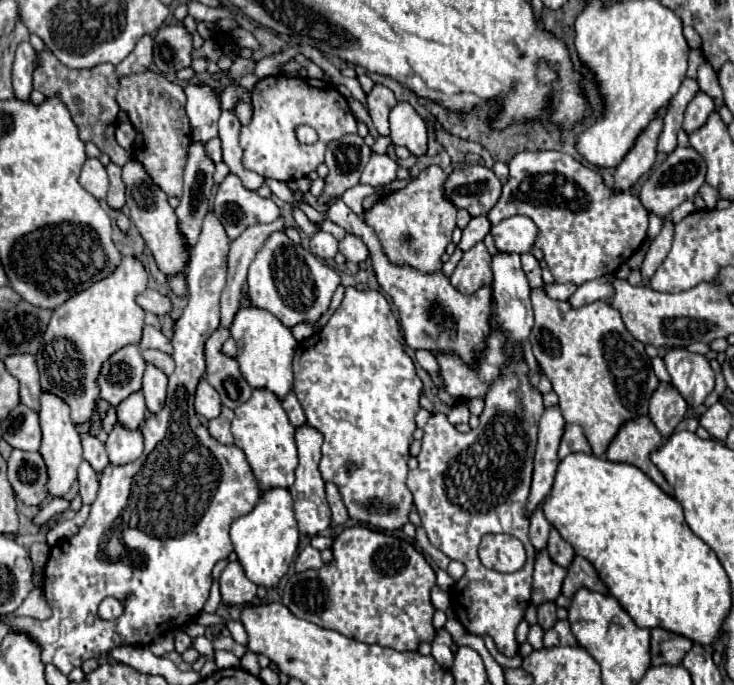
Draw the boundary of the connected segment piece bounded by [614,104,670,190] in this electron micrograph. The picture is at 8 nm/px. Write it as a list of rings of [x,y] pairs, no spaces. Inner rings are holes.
[[[666,104],[658,110],[656,118],[640,132],[640,136],[636,138],[630,152],[618,164],[618,168],[614,172],[614,182],[616,182],[614,190],[630,188],[632,184],[636,184],[642,176],[646,176],[652,170],[652,166],[658,158],[656,144],[658,144],[658,138],[660,138],[662,126],[664,126],[664,114],[668,112],[668,108],[670,106]]]

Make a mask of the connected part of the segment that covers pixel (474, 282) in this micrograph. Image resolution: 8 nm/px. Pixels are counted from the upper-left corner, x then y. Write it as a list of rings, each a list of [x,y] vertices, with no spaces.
[[[478,242],[464,252],[454,274],[450,276],[450,284],[462,294],[474,294],[482,286],[492,286],[490,252],[486,250],[484,242]]]

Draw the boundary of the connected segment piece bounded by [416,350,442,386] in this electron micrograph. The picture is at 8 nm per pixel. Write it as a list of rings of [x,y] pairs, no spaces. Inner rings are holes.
[[[416,350],[416,360],[418,360],[418,364],[432,376],[434,384],[436,384],[436,386],[442,386],[442,378],[440,378],[440,374],[438,374],[438,362],[436,362],[436,358],[434,358],[428,350]]]

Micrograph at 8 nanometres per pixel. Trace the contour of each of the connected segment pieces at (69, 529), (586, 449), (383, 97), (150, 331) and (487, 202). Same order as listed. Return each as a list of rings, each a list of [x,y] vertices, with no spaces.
[[[84,504],[72,520],[64,520],[64,522],[54,524],[54,526],[46,532],[48,544],[50,544],[50,546],[56,546],[56,544],[62,544],[62,542],[66,542],[68,538],[72,538],[72,536],[80,530],[80,526],[86,522],[88,512],[90,512],[90,506]]]
[[[568,424],[564,430],[564,438],[560,442],[560,450],[558,450],[558,458],[566,458],[568,454],[574,452],[584,452],[584,454],[592,454],[592,448],[584,436],[584,430],[576,424]]]
[[[374,84],[374,88],[368,94],[368,108],[370,108],[370,118],[372,118],[380,136],[390,134],[390,130],[388,130],[388,112],[394,104],[396,104],[394,92],[384,84]]]
[[[150,325],[144,326],[144,334],[142,334],[140,347],[143,350],[157,349],[160,350],[160,352],[172,354],[172,344],[170,344],[170,340],[168,340],[160,330],[156,330],[154,326]]]
[[[482,164],[454,170],[448,176],[444,190],[456,208],[466,208],[472,216],[486,216],[488,210],[498,202],[500,192],[502,182]]]

